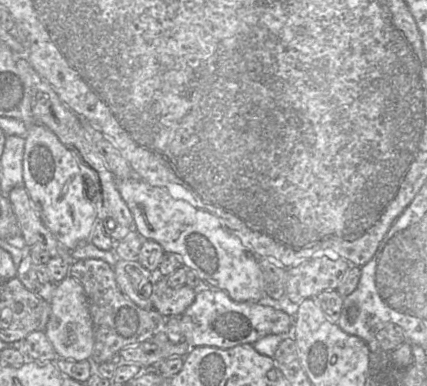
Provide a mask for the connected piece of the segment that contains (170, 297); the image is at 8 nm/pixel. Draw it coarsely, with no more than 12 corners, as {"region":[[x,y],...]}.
{"region":[[158,275],[153,285],[153,309],[164,317],[180,316],[197,291],[172,288]]}

